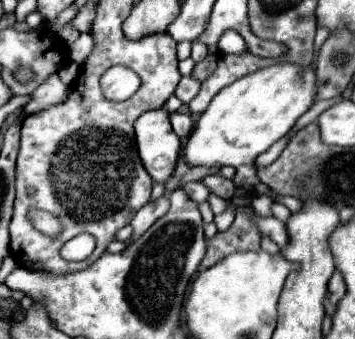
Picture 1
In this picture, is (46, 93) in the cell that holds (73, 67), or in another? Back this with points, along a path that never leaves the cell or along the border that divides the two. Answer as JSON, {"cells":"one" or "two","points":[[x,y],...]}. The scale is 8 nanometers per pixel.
{"cells":"two","points":[[58,72],[59,78],[67,86],[70,86]]}

